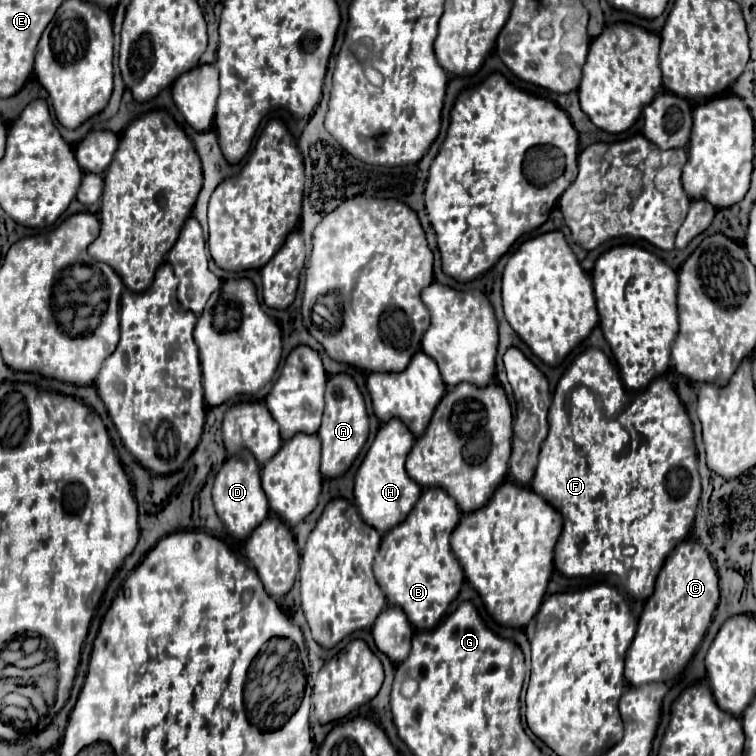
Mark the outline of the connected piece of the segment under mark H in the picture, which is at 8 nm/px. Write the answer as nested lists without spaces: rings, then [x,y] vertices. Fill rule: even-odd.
[[[392,418],[384,422],[376,432],[376,438],[370,450],[366,452],[360,468],[356,470],[354,504],[360,516],[368,520],[368,524],[372,524],[380,534],[400,524],[400,520],[404,520],[404,516],[408,516],[408,512],[412,510],[412,504],[416,504],[416,500],[420,498],[420,492],[422,492],[420,484],[416,484],[404,468],[404,460],[414,440],[416,440],[414,434],[406,428],[406,424],[400,418]]]

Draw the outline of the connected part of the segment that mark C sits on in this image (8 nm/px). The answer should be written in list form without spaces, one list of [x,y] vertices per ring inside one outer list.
[[[686,538],[668,554],[668,558],[656,578],[654,594],[644,604],[644,610],[638,620],[636,636],[626,652],[624,678],[632,686],[640,686],[640,684],[648,684],[648,682],[666,682],[666,680],[674,678],[678,672],[682,672],[684,666],[688,664],[688,660],[692,658],[694,650],[702,642],[704,632],[710,626],[712,612],[714,612],[716,604],[718,604],[718,574],[710,560],[710,554],[700,544],[700,540]]]

